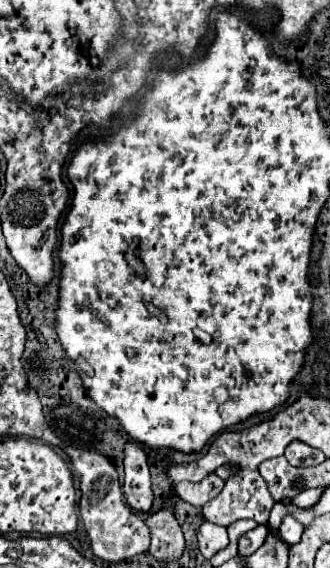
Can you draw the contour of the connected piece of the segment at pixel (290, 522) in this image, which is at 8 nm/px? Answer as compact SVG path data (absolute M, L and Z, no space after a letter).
M284 517L282 519L282 525L280 525L280 535L288 541L288 543L294 543L294 541L298 541L300 539L300 535L302 535L302 525L294 519L294 517Z

